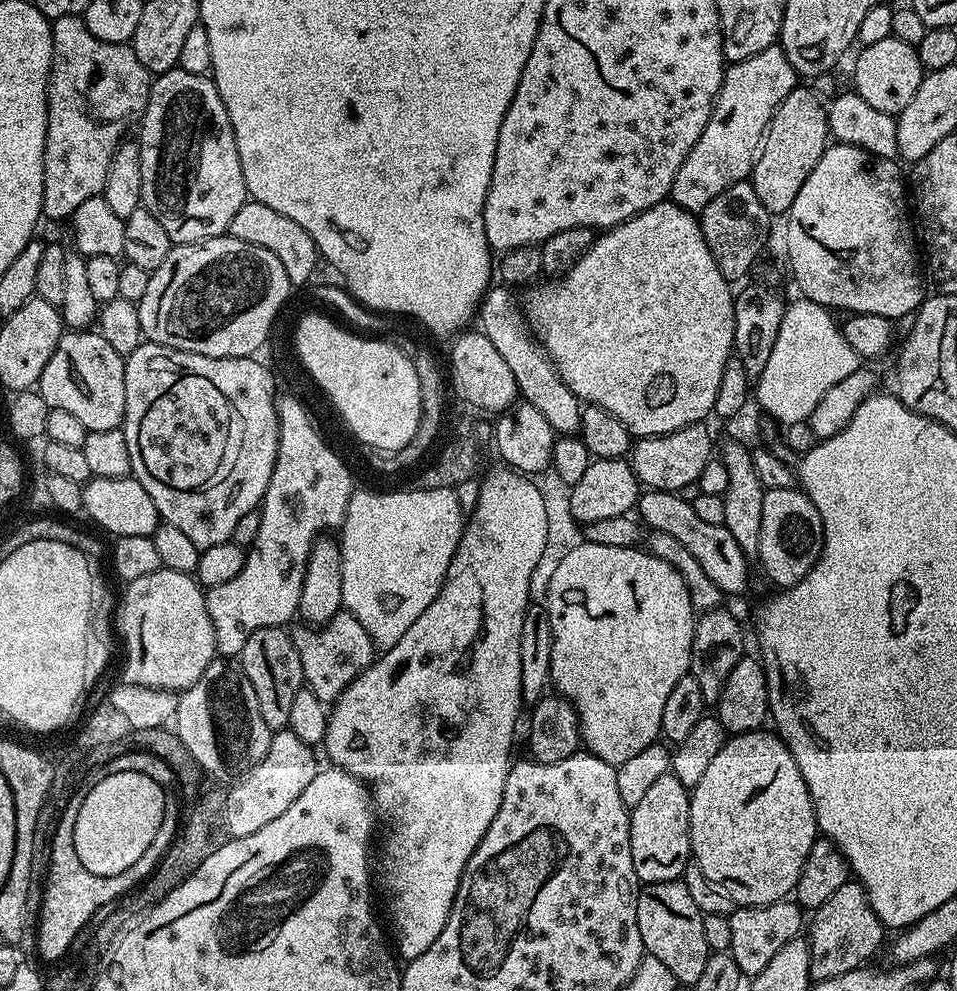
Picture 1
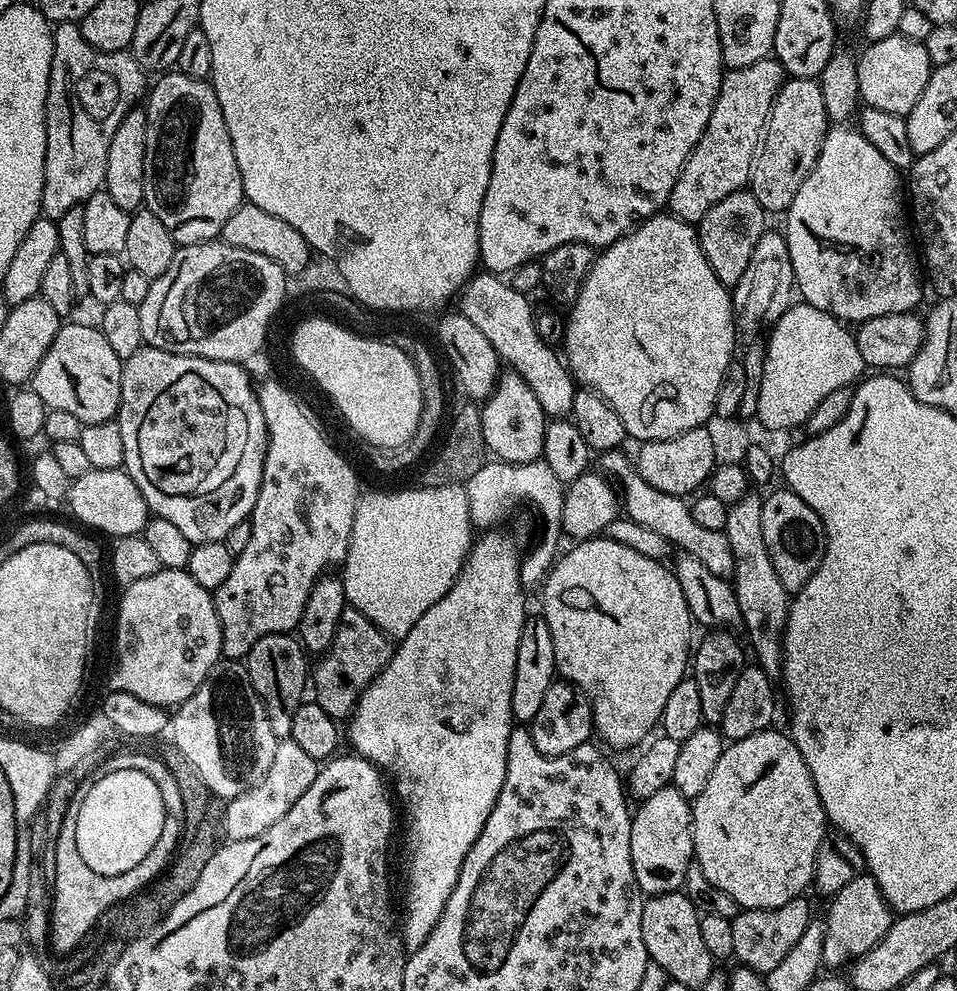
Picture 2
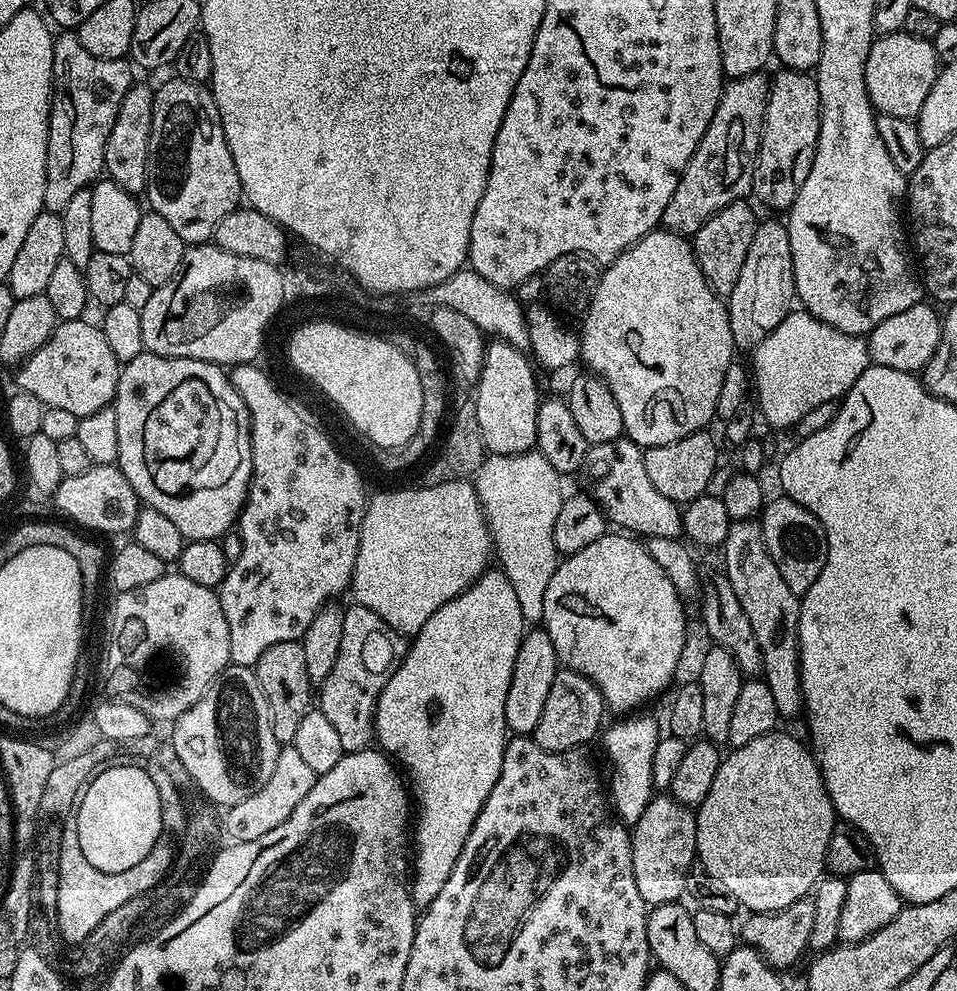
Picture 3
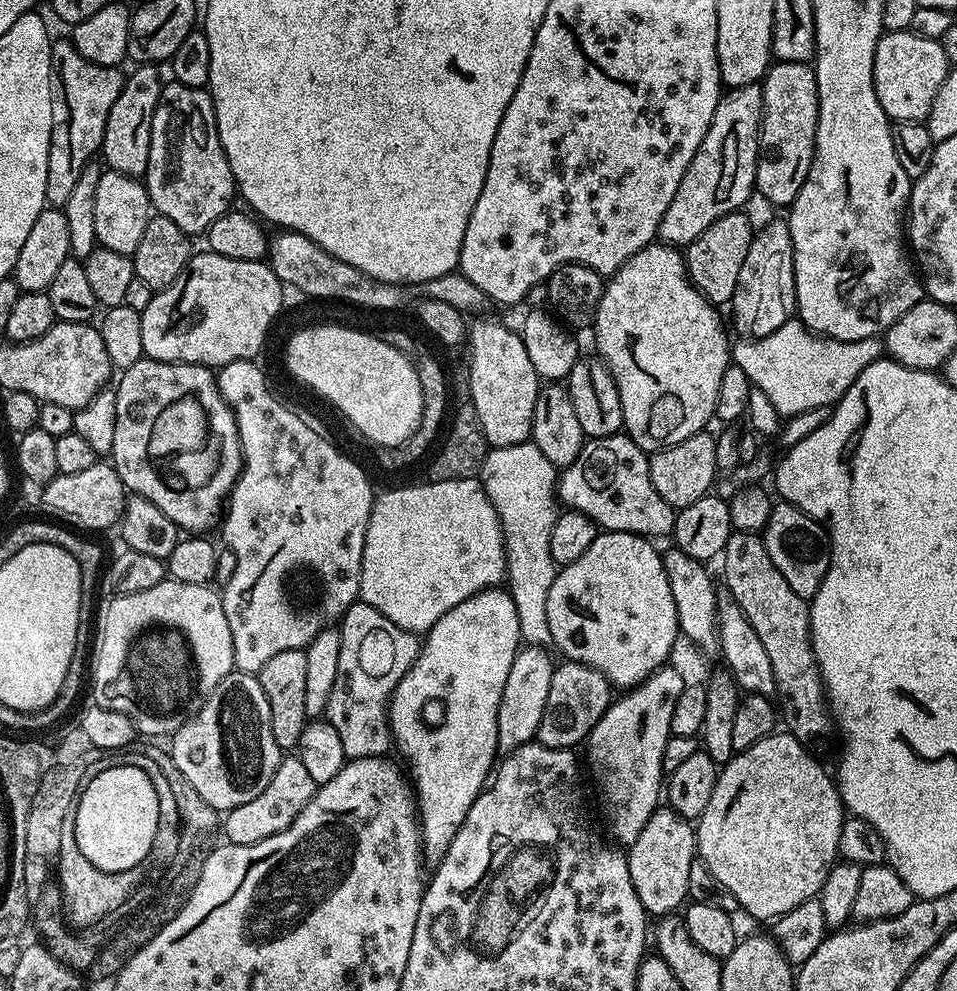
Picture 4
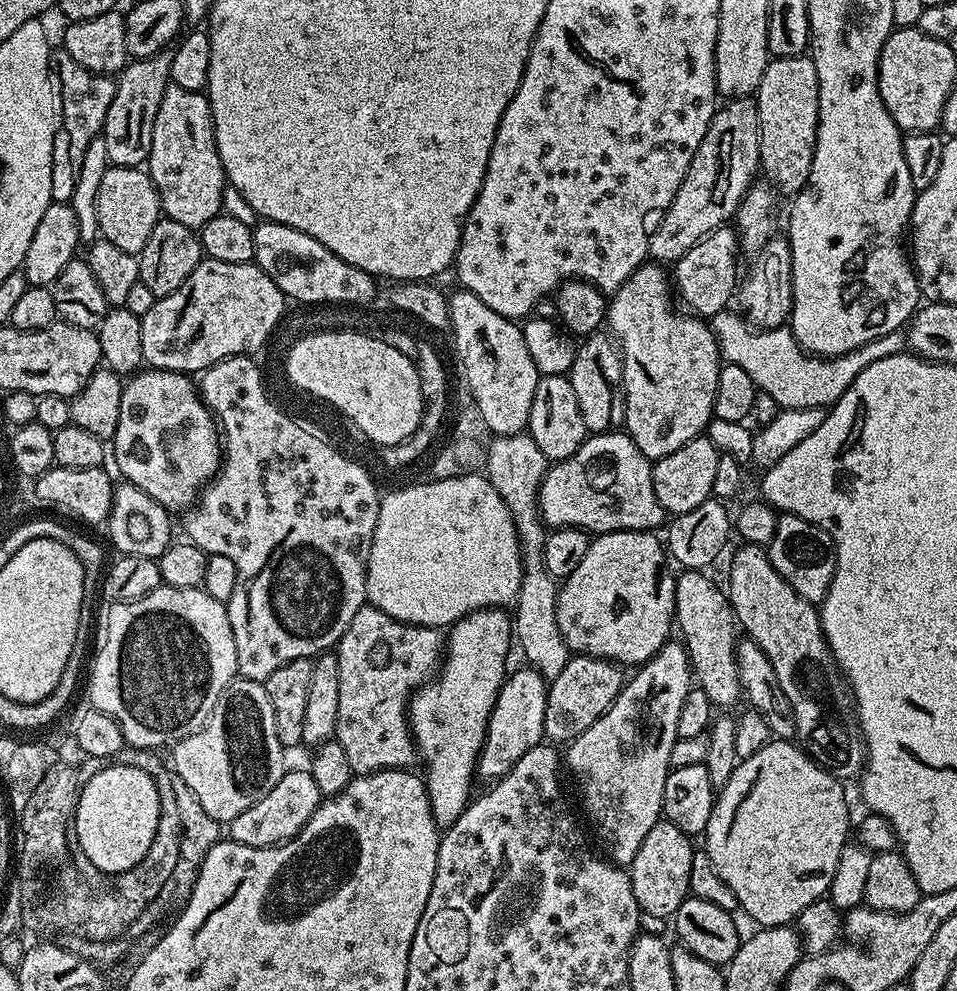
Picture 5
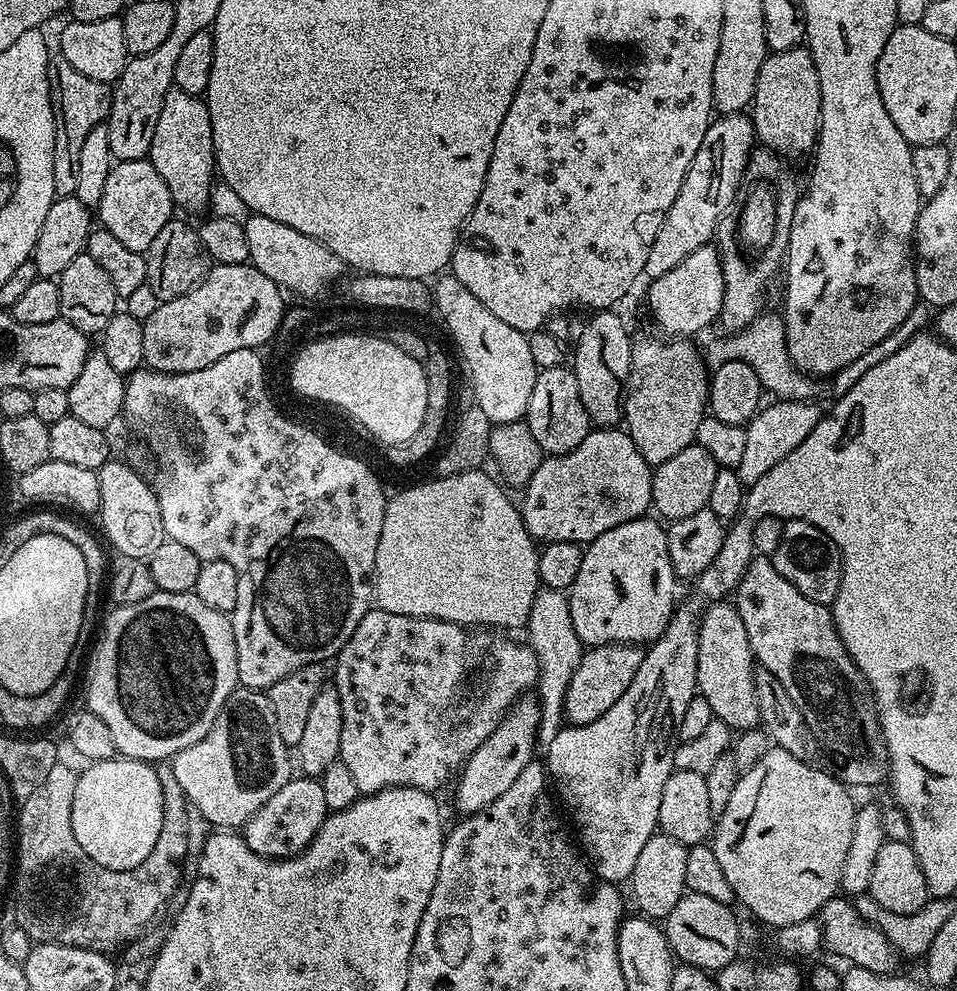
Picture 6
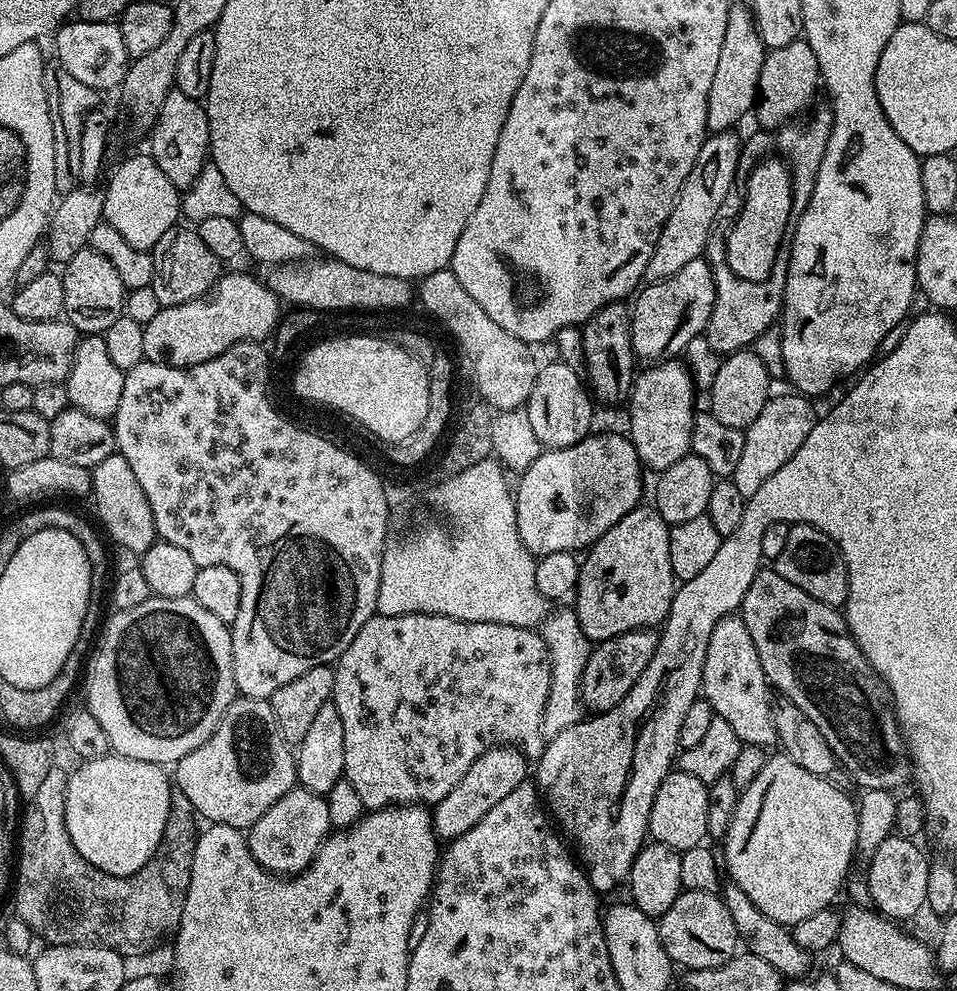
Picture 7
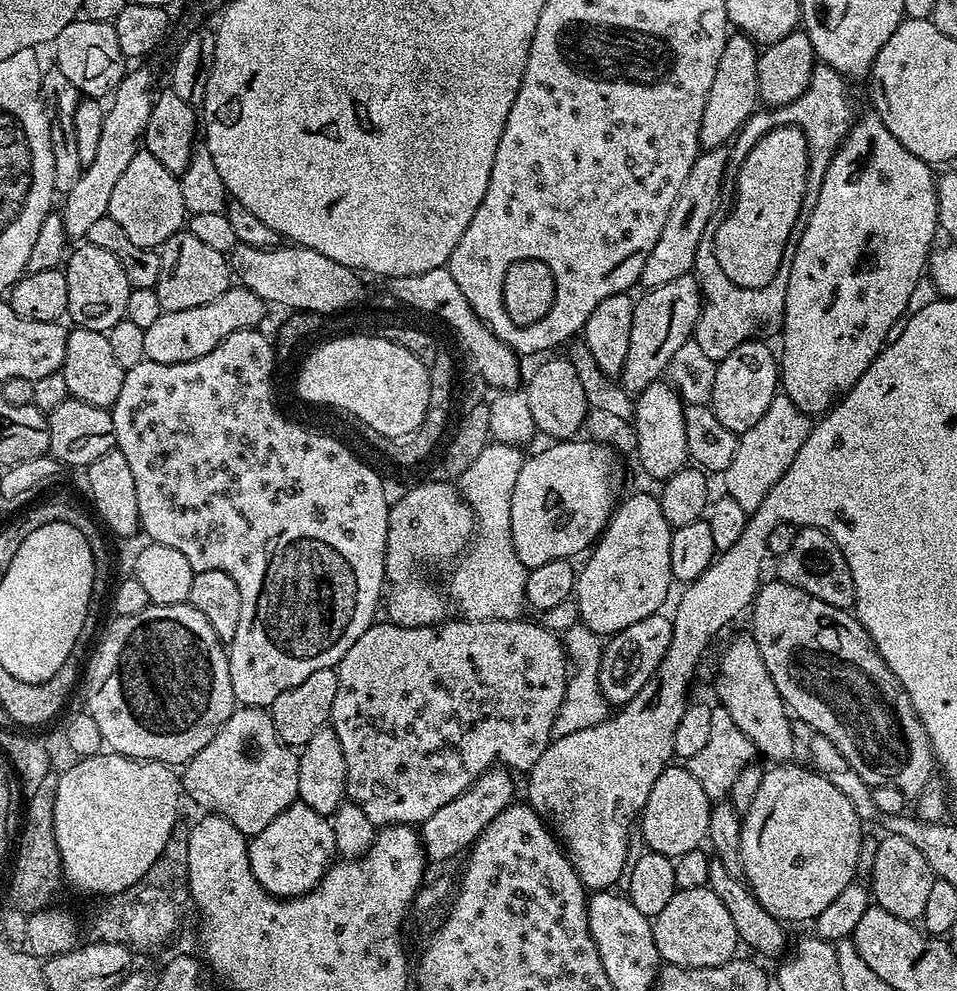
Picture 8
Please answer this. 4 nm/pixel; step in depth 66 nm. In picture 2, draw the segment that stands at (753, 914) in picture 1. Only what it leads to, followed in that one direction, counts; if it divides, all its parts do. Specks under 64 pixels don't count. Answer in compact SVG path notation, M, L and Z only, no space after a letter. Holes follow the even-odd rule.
M798 895L777 908L745 908L739 912L731 920L735 963L761 974L774 970L774 966L790 954L790 949L798 943L798 938L802 938L806 926L814 918L811 906L804 899L803 895Z

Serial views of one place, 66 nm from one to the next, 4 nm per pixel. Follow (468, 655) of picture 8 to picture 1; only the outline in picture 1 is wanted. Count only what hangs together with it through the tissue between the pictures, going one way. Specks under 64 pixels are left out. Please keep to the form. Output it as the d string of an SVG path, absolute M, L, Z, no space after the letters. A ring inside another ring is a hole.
M347 610L334 614L334 618L325 624L299 627L291 629L290 635L298 650L298 658L302 658L304 683L311 692L318 694L322 703L331 705L344 693L346 686L358 678L358 674L372 665L378 649L370 634L366 634L362 622L358 622L358 618L354 618L354 614Z

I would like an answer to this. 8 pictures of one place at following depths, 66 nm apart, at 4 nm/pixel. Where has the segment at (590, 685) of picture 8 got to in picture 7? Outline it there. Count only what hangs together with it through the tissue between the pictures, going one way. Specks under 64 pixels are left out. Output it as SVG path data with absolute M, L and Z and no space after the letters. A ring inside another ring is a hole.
M571 607L555 612L545 616L538 628L540 637L546 642L546 650L550 654L550 666L552 667L550 698L546 698L546 710L542 714L542 726L540 727L540 733L545 742L558 738L558 734L562 734L566 726L574 726L585 719L586 709L580 698L580 683L582 672L594 647L593 641L586 638L576 613Z

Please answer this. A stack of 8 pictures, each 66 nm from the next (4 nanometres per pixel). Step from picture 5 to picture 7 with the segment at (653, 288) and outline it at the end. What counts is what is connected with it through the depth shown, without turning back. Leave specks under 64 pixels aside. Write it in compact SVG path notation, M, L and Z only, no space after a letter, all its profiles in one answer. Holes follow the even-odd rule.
M679 359L661 360L643 369L645 372L635 377L632 381L632 390L628 393L626 409L628 408L628 429L627 435L632 441L634 450L638 454L641 465L645 469L653 468L656 474L666 471L678 458L689 455L692 446L692 427L694 418L698 411L696 395L698 389L692 379L692 373L688 370L687 363Z

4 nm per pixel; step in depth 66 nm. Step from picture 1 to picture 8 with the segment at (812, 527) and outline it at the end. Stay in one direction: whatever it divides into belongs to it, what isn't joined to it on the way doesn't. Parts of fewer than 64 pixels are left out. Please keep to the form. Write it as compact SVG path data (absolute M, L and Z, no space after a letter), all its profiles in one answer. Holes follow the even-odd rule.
M801 527L790 550L778 557L778 564L779 579L790 586L798 586L798 590L806 590L806 594L814 594L814 598L822 598L822 602L830 602L830 606L851 609L855 605L854 578L850 578L850 566L846 566L842 550L838 550L838 546L822 530Z

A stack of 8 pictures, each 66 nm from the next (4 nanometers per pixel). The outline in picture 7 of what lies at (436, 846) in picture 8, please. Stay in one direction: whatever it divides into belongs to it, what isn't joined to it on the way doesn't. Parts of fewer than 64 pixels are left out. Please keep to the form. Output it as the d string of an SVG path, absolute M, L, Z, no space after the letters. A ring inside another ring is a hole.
M497 746L482 754L482 758L478 758L478 762L466 770L462 782L458 782L458 786L454 786L454 790L450 790L450 794L446 794L446 798L431 809L432 828L437 837L444 842L457 840L466 834L466 830L478 826L478 822L482 822L482 818L486 818L486 814L490 814L490 810L502 802L502 798L507 798L516 787L522 786L529 776L529 761L518 748Z

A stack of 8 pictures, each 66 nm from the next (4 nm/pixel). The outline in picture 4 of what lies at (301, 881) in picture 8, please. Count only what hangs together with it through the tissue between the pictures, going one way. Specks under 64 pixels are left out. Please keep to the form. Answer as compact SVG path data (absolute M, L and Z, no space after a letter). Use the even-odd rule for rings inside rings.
M288 754L281 759L278 770L274 770L274 778L266 785L266 790L254 798L254 802L246 802L246 806L238 806L230 810L222 820L223 839L230 844L253 844L262 842L262 838L270 838L282 830L286 830L302 814L306 802L315 794L318 785L310 778L306 766L302 766L299 755Z

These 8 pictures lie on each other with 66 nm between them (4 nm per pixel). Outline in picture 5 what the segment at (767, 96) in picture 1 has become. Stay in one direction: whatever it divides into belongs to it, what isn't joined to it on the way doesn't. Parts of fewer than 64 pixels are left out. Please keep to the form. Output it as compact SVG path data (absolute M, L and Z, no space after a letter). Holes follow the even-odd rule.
M732 98L725 104L728 105L725 108L724 105L717 107L716 113L712 115L706 138L702 138L702 146L698 146L690 162L690 170L686 170L686 178L682 186L678 186L678 194L674 194L674 202L664 211L662 222L650 238L648 254L653 261L678 261L682 254L686 254L686 250L690 250L690 246L706 238L706 234L710 234L715 228L725 227L735 217L736 207L757 179L760 166L760 123L756 101L752 98Z

